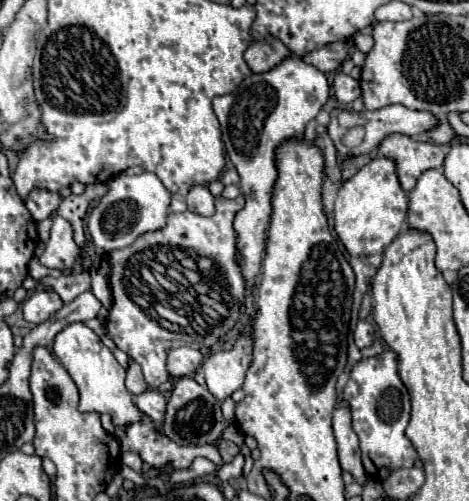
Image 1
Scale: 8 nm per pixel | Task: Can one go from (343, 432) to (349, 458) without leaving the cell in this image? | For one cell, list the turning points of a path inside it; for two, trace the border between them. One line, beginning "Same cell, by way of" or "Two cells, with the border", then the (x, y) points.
Same cell, by way of (346, 447)

